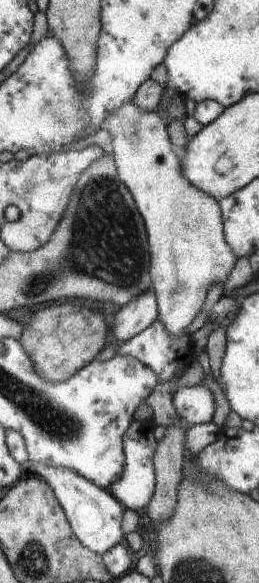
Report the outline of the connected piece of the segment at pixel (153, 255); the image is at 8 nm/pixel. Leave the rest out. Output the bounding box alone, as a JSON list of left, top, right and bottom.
[103,99,238,336]

